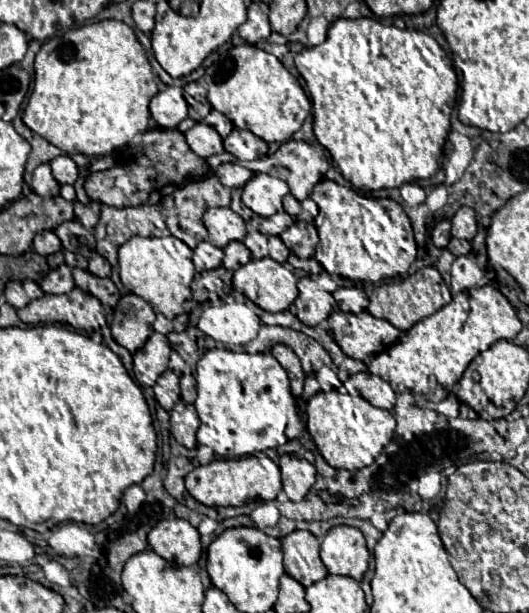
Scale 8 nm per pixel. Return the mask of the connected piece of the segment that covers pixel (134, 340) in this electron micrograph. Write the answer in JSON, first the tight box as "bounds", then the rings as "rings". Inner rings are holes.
{"bounds":[111,293,155,353],"rings":[[[133,293],[123,295],[115,307],[111,335],[129,353],[135,353],[145,345],[147,337],[153,333],[153,321],[155,313],[147,301]]]}

